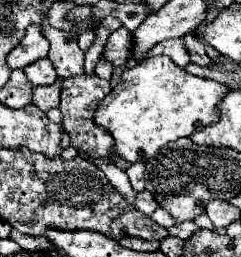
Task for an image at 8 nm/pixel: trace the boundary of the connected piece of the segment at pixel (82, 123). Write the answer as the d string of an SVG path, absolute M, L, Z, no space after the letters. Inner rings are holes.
M79 74L79 76L71 76L71 78L63 78L61 104L59 104L59 110L63 114L63 128L71 136L71 146L77 150L89 152L93 158L103 158L103 160L109 160L109 156L111 156L111 136L103 134L103 128L95 128L95 122L91 120L91 116L93 116L99 100L103 100L103 96L107 96L107 92L111 92L111 86L107 80L103 80L99 76Z

